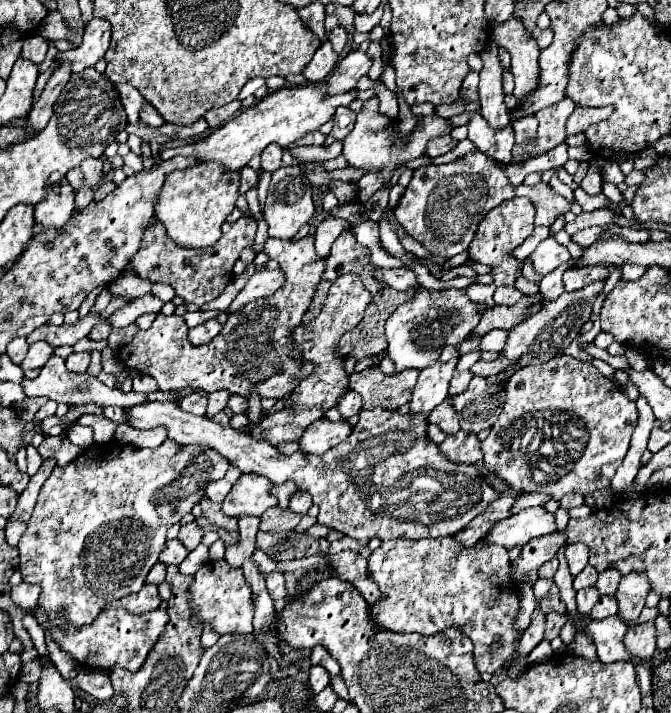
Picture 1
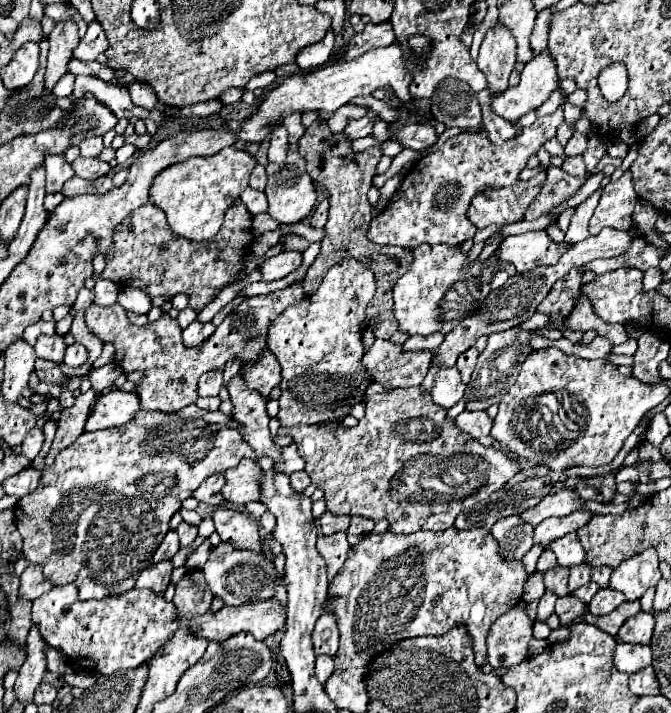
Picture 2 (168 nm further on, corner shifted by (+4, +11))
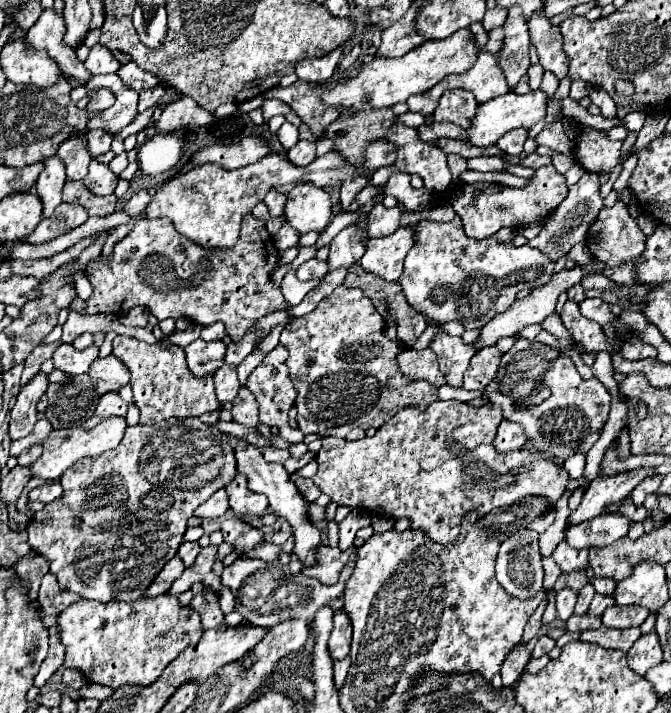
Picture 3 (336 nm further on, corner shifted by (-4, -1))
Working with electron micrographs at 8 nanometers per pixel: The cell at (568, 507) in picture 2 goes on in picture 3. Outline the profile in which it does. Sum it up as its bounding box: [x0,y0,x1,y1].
[566,470,654,524]

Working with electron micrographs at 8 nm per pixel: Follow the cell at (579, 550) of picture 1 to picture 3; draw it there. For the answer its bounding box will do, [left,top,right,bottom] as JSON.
[552,542,588,574]

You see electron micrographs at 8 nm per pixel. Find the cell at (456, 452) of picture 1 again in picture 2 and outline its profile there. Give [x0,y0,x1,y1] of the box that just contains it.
[456,410,496,446]

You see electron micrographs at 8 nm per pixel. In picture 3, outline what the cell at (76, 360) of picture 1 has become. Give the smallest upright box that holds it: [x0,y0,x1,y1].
[88,356,130,394]

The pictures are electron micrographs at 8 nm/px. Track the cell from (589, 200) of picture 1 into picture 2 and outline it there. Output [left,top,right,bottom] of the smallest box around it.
[562,156,586,176]

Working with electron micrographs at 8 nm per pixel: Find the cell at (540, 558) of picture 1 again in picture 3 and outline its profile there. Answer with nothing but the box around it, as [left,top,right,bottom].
[564,514,630,548]

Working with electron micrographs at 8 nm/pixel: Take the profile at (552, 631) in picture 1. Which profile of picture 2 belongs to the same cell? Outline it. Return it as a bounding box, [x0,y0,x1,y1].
[556,594,588,626]

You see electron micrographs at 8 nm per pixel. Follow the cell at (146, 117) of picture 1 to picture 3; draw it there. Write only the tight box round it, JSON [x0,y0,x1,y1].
[138,86,166,112]

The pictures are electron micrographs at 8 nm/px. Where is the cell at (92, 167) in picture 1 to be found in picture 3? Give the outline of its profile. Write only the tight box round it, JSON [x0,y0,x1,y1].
[86,130,112,158]

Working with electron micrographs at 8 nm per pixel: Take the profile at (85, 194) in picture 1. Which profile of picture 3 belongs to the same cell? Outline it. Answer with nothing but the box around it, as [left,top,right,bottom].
[84,160,118,196]

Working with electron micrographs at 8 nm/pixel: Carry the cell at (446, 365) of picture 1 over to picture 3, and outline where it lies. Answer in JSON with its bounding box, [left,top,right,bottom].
[474,258,602,350]

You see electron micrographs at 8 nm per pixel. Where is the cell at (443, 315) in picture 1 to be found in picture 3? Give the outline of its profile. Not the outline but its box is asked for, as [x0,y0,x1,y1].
[400,216,554,330]

